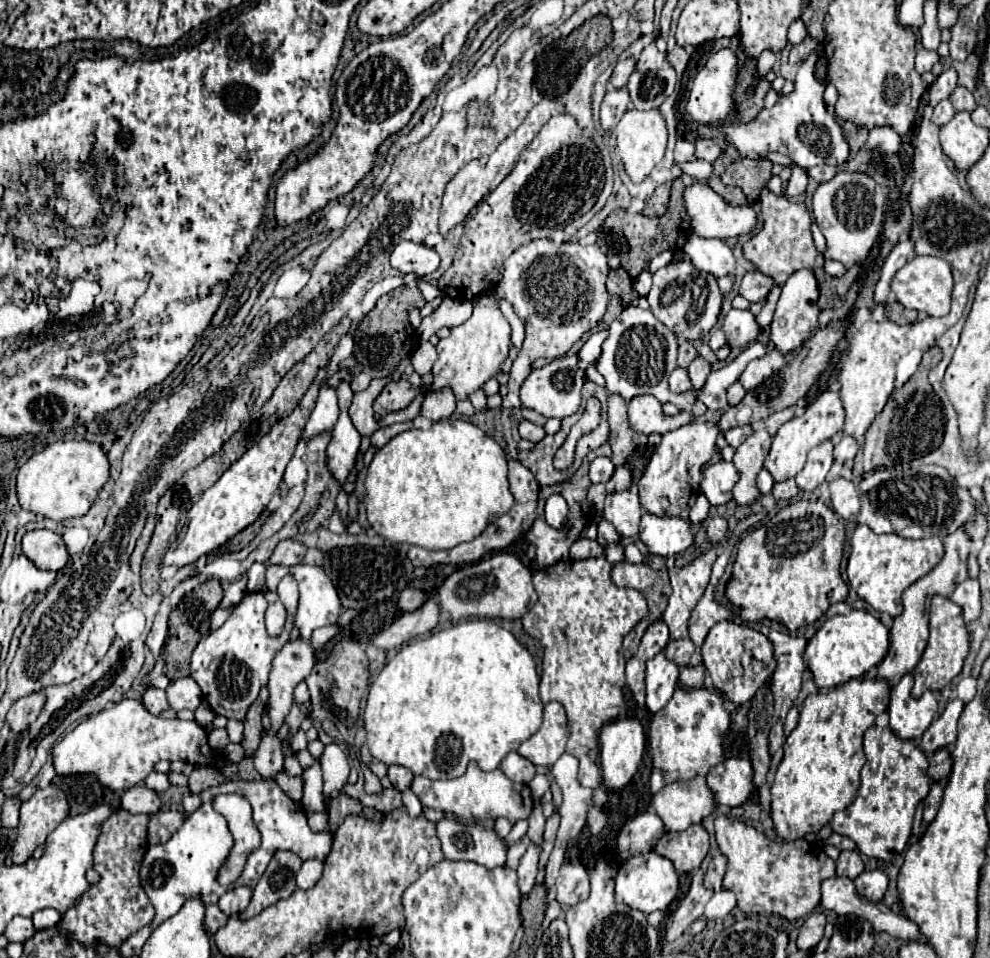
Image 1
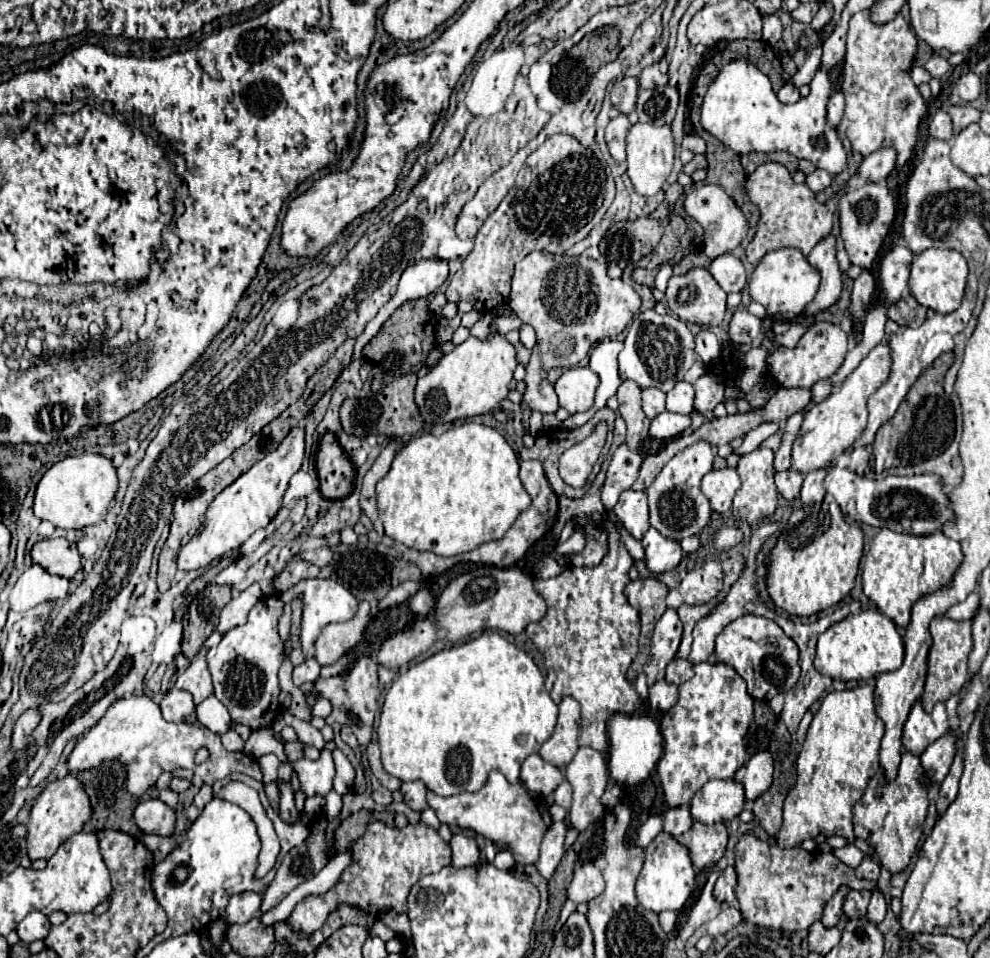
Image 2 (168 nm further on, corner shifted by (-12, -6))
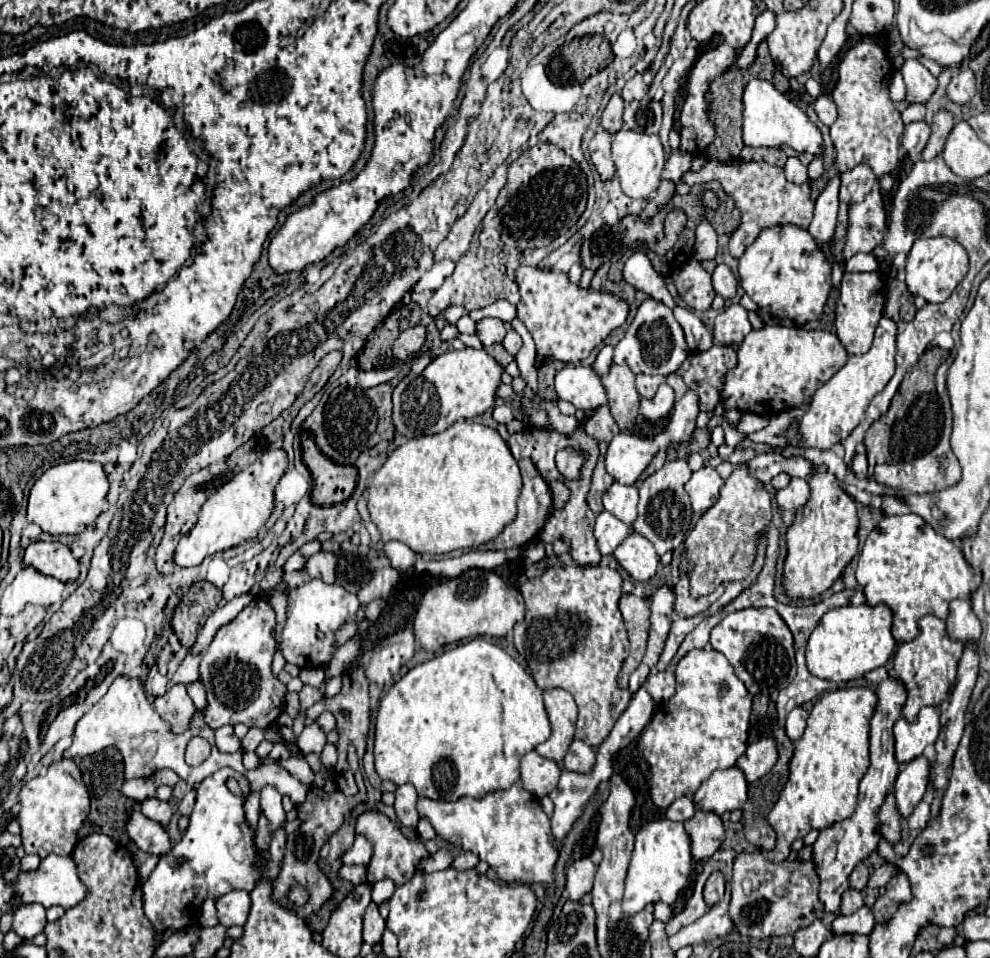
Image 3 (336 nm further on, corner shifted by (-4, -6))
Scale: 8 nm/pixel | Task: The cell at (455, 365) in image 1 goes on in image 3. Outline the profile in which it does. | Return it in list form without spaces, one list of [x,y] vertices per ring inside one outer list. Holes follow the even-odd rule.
[[[465,347],[461,351],[447,351],[433,359],[419,375],[409,373],[393,391],[393,425],[399,435],[417,437],[417,435],[433,435],[445,431],[457,419],[471,419],[483,415],[487,409],[495,405],[497,387],[501,383],[503,365],[499,365],[485,349]]]

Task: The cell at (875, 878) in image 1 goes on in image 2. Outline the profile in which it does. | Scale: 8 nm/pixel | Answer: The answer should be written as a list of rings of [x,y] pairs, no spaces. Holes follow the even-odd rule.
[[[879,889],[873,891],[869,907],[867,907],[867,919],[875,925],[879,925],[885,919],[885,911],[887,911],[887,901],[883,897],[883,893]]]

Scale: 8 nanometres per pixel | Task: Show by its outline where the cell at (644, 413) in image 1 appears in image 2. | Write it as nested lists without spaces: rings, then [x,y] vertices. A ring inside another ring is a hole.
[[[657,387],[643,389],[643,411],[649,419],[653,419],[657,413],[665,411],[665,393]]]

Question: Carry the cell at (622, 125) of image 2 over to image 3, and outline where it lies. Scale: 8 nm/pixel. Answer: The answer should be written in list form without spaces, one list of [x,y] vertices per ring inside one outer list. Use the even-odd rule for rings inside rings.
[[[597,129],[597,133],[589,143],[589,157],[603,181],[615,175],[615,165],[611,157],[611,139],[613,139],[613,133],[609,133],[607,129]]]

